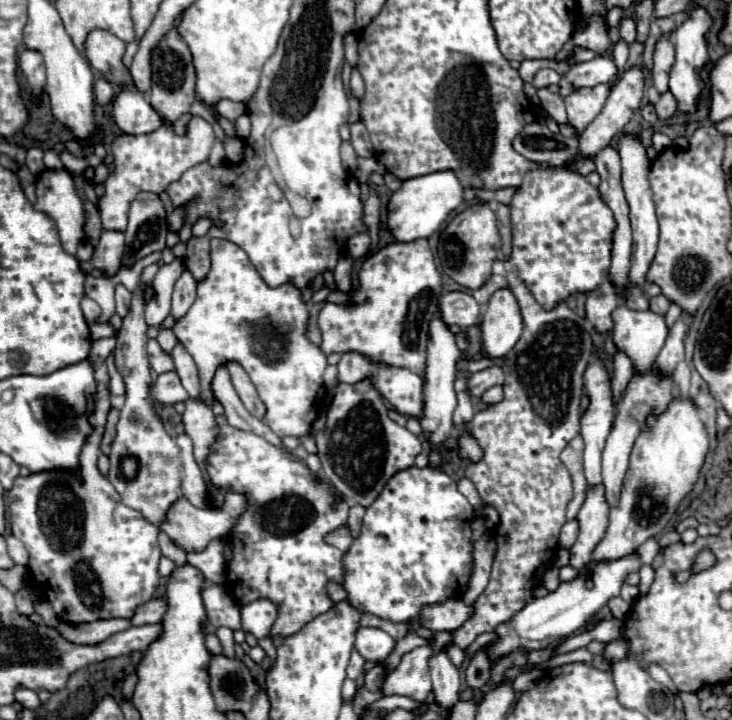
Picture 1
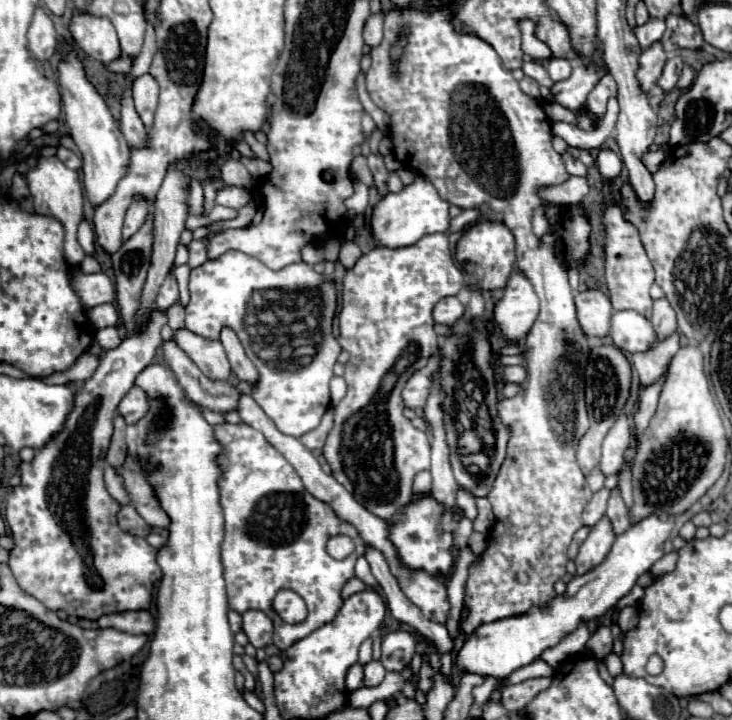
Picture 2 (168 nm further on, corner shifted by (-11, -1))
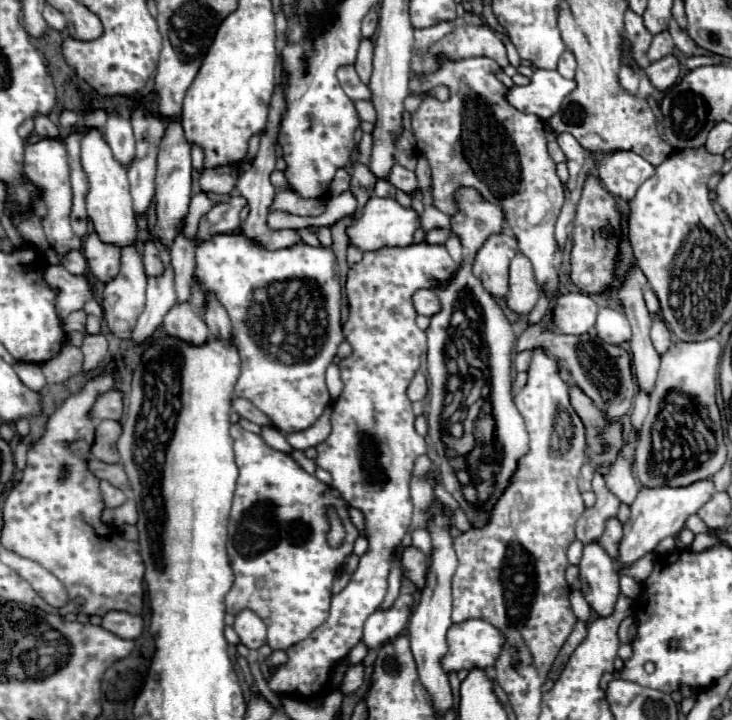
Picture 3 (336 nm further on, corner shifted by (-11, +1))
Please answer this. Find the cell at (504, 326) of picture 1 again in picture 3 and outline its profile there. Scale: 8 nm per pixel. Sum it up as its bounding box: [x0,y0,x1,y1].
[507,253,539,315]

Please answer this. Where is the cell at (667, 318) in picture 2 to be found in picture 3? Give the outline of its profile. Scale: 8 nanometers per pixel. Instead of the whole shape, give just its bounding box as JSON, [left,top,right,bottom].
[651,311,671,353]

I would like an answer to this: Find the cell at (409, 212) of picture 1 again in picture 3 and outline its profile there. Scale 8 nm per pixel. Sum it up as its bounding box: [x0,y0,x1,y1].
[349,197,421,251]

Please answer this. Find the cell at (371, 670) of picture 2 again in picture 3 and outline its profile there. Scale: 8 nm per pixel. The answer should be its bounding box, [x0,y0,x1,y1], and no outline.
[341,663,365,695]

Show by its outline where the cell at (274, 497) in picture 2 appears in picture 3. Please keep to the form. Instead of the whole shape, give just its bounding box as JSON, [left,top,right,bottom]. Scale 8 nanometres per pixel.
[225,423,359,649]

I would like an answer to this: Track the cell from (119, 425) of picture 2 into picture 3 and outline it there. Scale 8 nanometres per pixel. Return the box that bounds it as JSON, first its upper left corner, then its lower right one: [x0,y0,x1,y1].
[91,419,121,463]

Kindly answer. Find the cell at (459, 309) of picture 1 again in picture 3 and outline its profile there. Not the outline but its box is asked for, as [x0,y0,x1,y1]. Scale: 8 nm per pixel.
[413,291,441,317]

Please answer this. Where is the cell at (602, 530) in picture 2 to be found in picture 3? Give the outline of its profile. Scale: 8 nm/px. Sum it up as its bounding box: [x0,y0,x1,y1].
[579,541,619,617]

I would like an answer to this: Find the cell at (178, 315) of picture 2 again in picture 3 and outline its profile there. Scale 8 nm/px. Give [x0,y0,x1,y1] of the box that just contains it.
[171,235,195,303]

